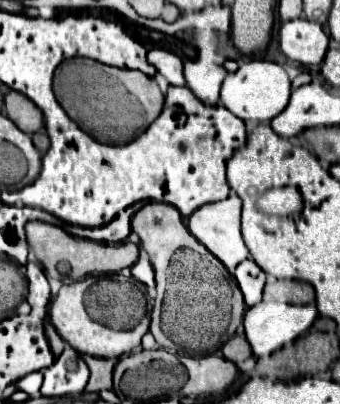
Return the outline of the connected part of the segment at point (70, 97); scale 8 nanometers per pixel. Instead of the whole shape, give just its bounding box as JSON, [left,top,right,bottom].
[54,59,164,129]

